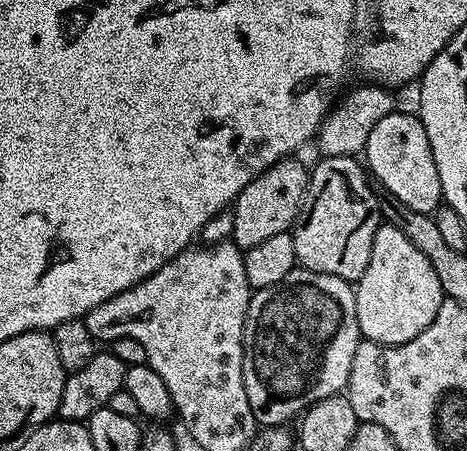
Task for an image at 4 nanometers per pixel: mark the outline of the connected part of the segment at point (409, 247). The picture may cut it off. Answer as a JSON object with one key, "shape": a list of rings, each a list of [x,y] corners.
{"shape":[[[387,223],[378,227],[370,263],[366,263],[366,271],[354,288],[360,336],[379,345],[401,345],[426,331],[434,315],[438,315],[438,307],[446,300],[442,283],[438,283],[438,275],[430,267],[430,259],[398,227]]]}

